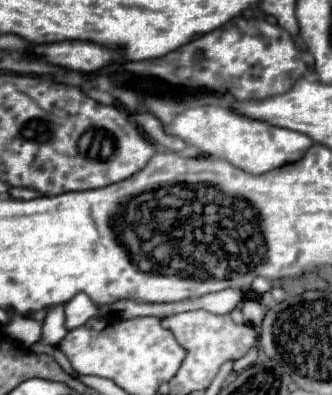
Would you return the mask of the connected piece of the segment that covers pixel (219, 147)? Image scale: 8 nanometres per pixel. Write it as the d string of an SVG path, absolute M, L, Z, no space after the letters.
M194 105L184 113L178 113L170 125L164 125L164 131L198 147L204 155L226 159L228 163L252 175L268 173L280 165L298 161L302 153L314 143L308 135L238 115L236 111L222 105Z

